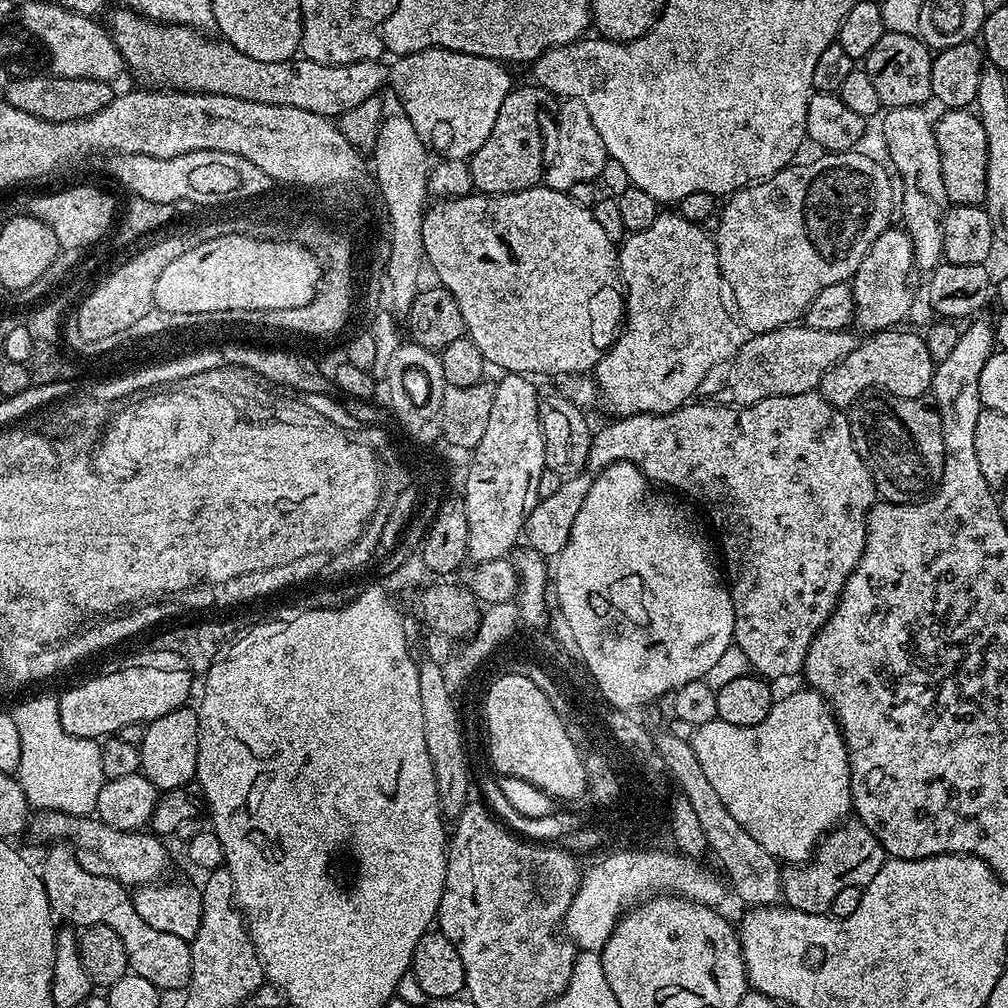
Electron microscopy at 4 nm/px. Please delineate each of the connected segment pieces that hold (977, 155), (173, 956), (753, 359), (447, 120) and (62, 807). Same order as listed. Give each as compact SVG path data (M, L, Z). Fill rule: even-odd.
M950 108L941 113L940 117L935 117L934 127L940 151L942 182L946 184L948 199L953 205L983 205L988 165L986 130L982 130L982 122L975 111L967 108Z
M57 843L45 854L42 879L53 913L59 917L61 915L69 925L105 924L118 933L122 938L122 946L126 946L128 967L134 970L135 975L146 978L146 982L150 982L155 988L169 988L172 992L179 988L180 991L187 989L192 983L191 943L178 938L178 934L154 930L154 926L142 922L125 886L109 877L99 877L98 874L84 870L76 860L76 853L67 843Z
M797 322L786 328L749 335L730 361L728 392L736 406L762 402L779 396L802 396L819 389L820 379L858 343L855 331L814 330ZM853 332L853 333L852 333ZM856 335L856 336L855 336ZM749 339L749 340L748 340Z
M427 48L394 60L390 76L404 92L404 115L433 151L450 160L469 159L490 136L494 121L514 81L497 60L487 56Z
M54 694L34 696L13 709L12 715L23 752L16 777L20 788L27 794L29 805L43 811L91 815L104 781L101 743L66 731L60 720L59 697Z

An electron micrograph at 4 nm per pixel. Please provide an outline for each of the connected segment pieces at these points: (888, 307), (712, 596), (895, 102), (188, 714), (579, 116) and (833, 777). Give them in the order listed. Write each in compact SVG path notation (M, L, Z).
M890 226L872 243L850 281L854 324L861 333L892 330L899 325L896 323L912 308L911 276L914 265L910 238L903 227Z
M620 460L599 469L591 477L588 485L588 493L582 502L578 514L574 514L574 520L570 526L567 540L562 550L555 553L556 570L554 566L554 586L556 582L556 600L560 603L560 612L568 623L567 631L572 635L581 651L581 657L585 664L592 664L592 673L600 676L602 694L614 706L620 706L624 710L633 710L639 704L647 700L654 700L658 696L671 693L681 688L691 680L699 680L707 677L710 666L726 654L728 648L733 647L734 641L734 606L732 605L732 593L722 583L722 576L716 573L716 564L708 557L708 548L704 540L696 532L691 532L692 524L688 516L667 496L667 491L654 486L653 481L645 476L643 470L637 464L629 464L627 460Z
M885 31L882 38L878 38L874 50L864 57L862 70L874 82L874 91L877 92L881 105L885 109L914 106L919 108L932 100L930 86L930 70L932 69L933 53L919 35L898 34Z
M185 706L151 721L144 729L140 749L140 772L157 790L183 789L196 778L200 717L197 709Z
M571 98L561 99L559 104L560 109L556 112L556 149L553 152L551 149L542 184L545 188L567 193L570 186L575 186L578 182L599 181L598 178L603 174L604 167L609 167L610 157L594 122L590 122L590 114L586 111L586 106Z
M815 690L807 691L808 692L792 692L785 700L777 699L772 705L770 714L766 714L766 718L762 718L762 722L758 722L754 726L734 726L730 722L719 718L706 722L705 724L697 724L696 732L693 734L691 741L698 764L702 768L703 773L706 774L707 781L710 782L710 785L714 786L714 792L721 798L723 805L726 806L726 810L741 823L742 827L744 827L770 855L774 856L776 860L787 862L792 866L805 863L805 861L811 857L818 843L817 837L825 833L828 829L831 829L841 818L844 818L839 818L839 816L849 815L852 806L852 794L848 789L848 747L844 745L843 731L828 701Z

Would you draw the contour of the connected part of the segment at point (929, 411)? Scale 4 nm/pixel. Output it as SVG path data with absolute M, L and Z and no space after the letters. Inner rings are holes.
M865 394L847 409L854 450L858 450L865 470L872 475L872 481L881 493L924 494L939 485L944 465L942 422L939 411L931 403L924 403L923 399Z

